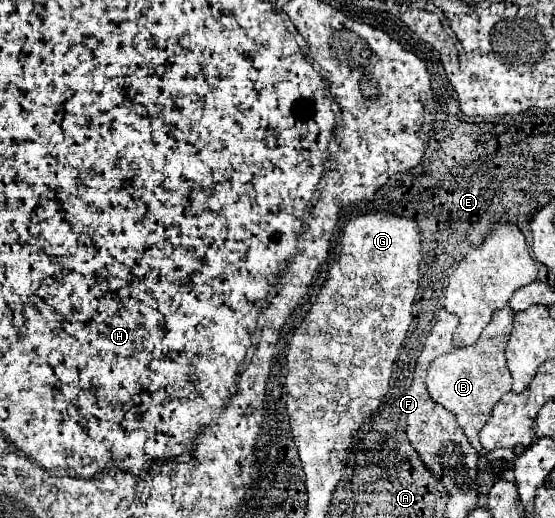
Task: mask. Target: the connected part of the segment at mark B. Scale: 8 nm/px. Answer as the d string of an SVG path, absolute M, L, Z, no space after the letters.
M509 307L495 311L491 323L483 329L483 335L477 339L475 345L445 353L437 357L427 369L425 385L429 395L433 397L433 401L443 405L457 417L465 435L469 437L469 443L477 451L483 449L479 443L481 427L489 421L495 403L507 391L511 391L511 373L507 371L505 365L505 345L507 345L507 335L511 333L513 315L515 313Z

